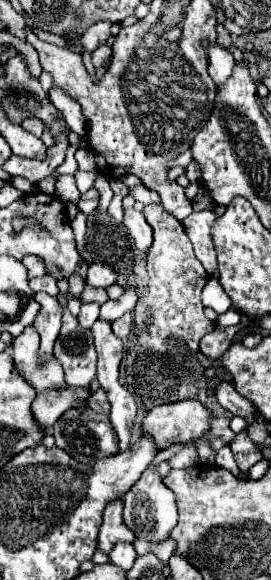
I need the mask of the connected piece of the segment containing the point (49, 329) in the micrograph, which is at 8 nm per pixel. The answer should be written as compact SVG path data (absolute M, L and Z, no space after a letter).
M35 294L33 296L39 304L39 316L35 318L33 326L37 328L37 332L41 334L41 356L47 358L49 354L53 354L53 344L59 336L59 328L61 328L61 316L63 316L63 306L57 300L57 296L49 296L49 294Z

